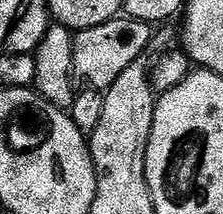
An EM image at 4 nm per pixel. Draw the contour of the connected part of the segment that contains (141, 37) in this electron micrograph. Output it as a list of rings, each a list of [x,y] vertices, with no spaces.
[[[118,16],[95,28],[76,31],[73,39],[73,77],[82,87],[106,91],[119,80],[119,76],[135,64],[150,49],[155,30],[148,22],[128,16]]]

